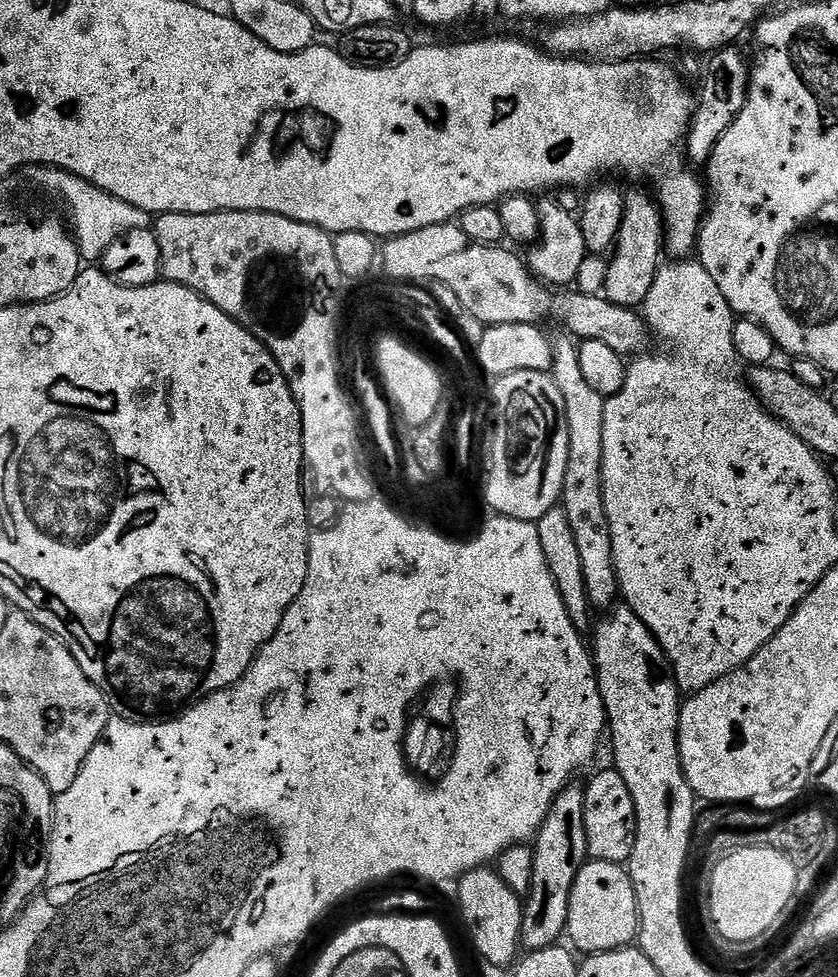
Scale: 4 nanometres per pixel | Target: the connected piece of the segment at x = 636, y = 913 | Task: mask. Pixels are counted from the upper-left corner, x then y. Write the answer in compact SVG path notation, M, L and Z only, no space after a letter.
M589 859L578 870L578 878L574 878L574 886L570 890L566 936L567 939L572 939L573 945L571 944L571 947L577 953L584 952L583 954L613 952L619 948L629 947L637 939L639 930L640 911L636 901L636 891L632 885L627 867L614 862Z

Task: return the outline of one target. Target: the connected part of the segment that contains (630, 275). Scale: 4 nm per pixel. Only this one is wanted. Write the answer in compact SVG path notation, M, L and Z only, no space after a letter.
M647 187L627 189L624 192L624 213L618 238L610 253L603 296L623 308L633 310L643 305L650 286L654 286L656 271L662 266L660 251L666 248L666 225L655 195Z

